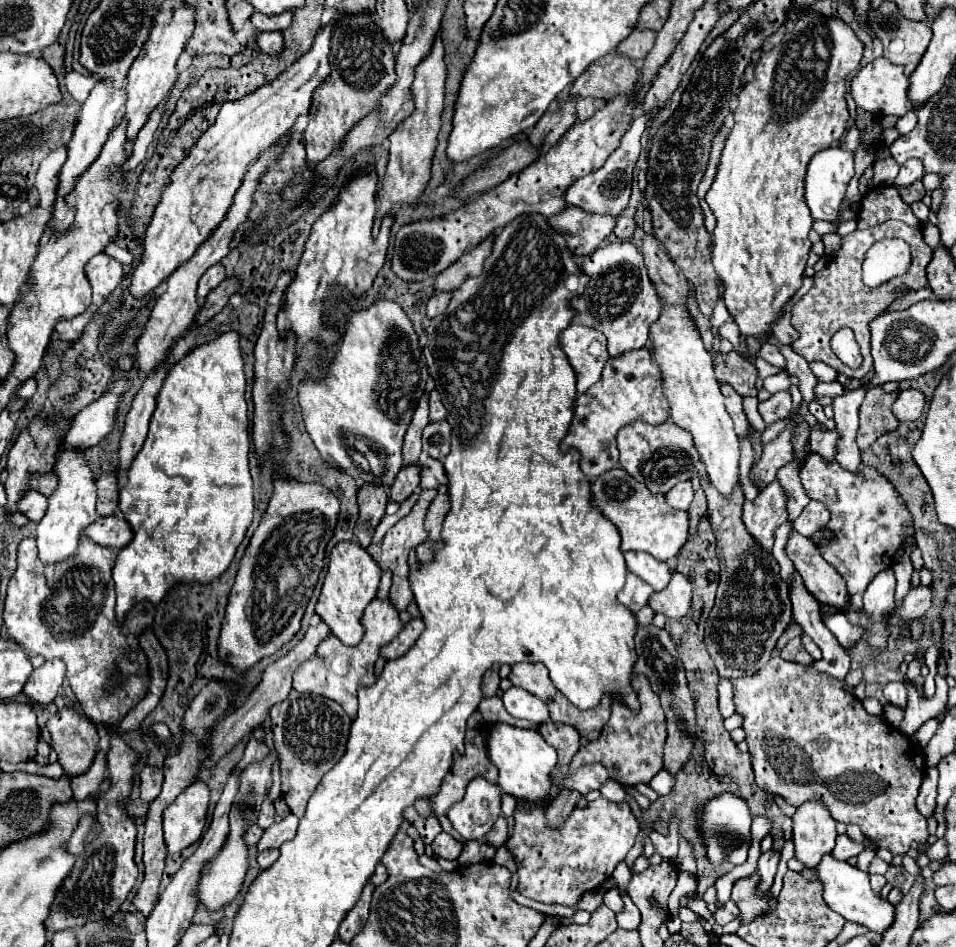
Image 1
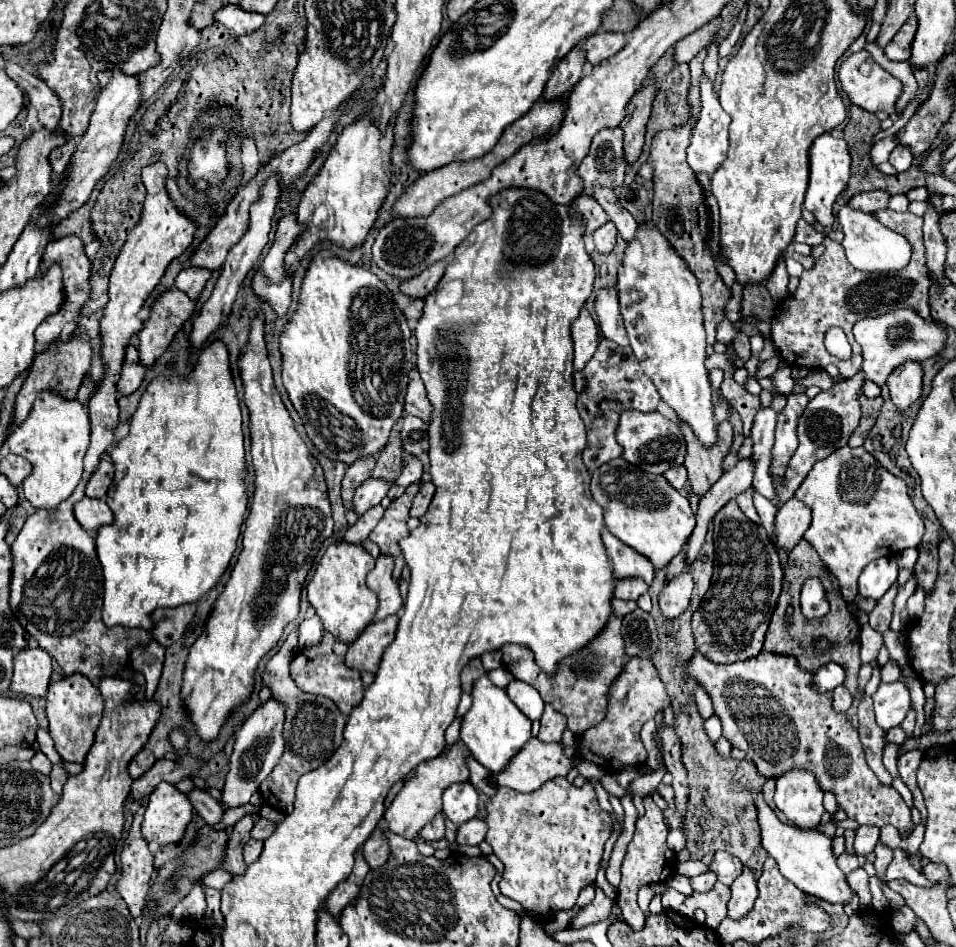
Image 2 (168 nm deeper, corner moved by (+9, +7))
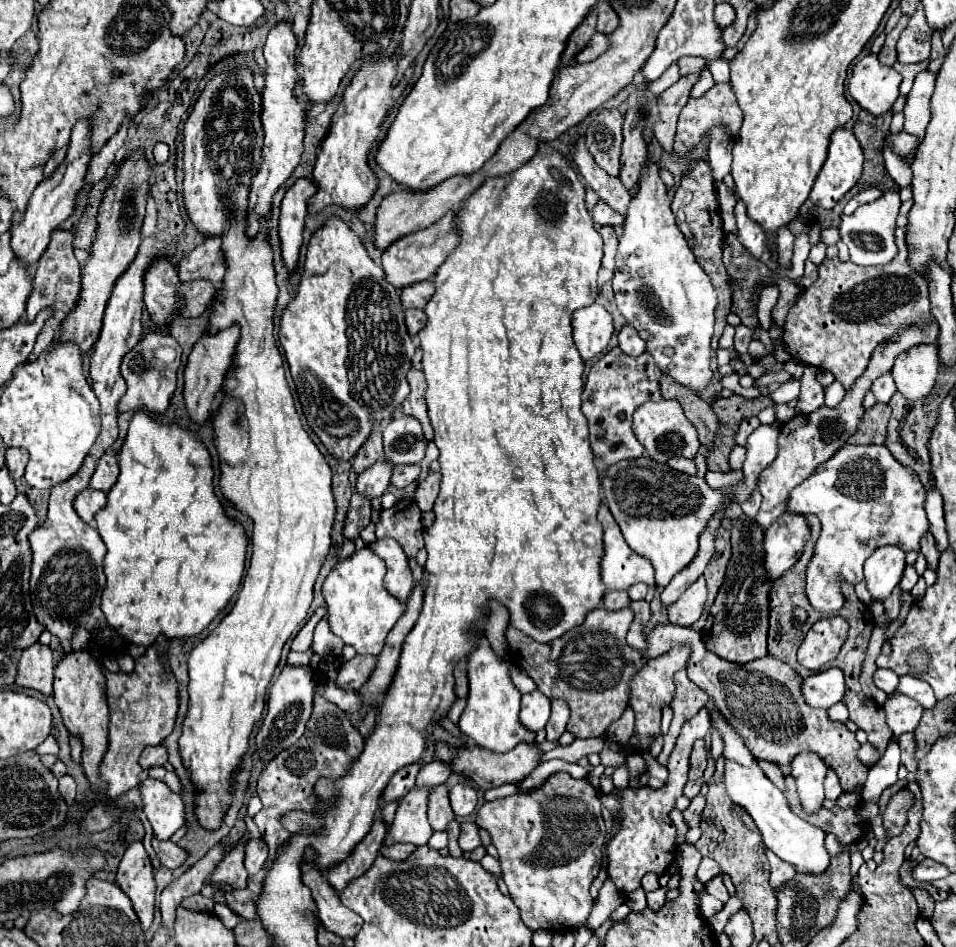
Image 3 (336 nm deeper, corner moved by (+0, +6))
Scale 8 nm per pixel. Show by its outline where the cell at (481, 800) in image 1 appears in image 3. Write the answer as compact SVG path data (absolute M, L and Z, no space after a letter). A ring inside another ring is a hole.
M457 783L451 791L449 791L449 799L451 799L451 807L453 813L457 817L467 817L475 811L477 807L477 791L467 785L467 783Z

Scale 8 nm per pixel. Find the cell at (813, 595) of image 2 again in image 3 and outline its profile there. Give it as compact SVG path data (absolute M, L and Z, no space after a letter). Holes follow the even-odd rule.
M846 444L825 463L821 463L813 475L809 475L797 489L791 491L787 501L787 513L815 513L821 521L821 535L815 543L813 557L807 567L807 597L809 603L825 613L835 615L843 603L841 581L857 585L863 579L863 563L881 545L897 545L899 549L919 551L919 539L929 529L929 521L923 511L925 487L913 469L901 465L885 445Z

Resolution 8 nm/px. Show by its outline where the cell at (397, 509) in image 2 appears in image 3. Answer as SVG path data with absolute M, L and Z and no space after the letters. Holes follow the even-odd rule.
M399 499L391 509L383 509L377 521L377 539L393 537L411 559L423 547L421 509L413 499Z

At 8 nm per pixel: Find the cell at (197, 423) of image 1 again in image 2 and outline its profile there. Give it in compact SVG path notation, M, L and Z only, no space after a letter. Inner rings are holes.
M214 340L210 346L206 346L198 362L192 366L188 374L160 374L154 378L148 386L146 392L140 398L138 410L132 416L130 432L126 438L122 438L116 448L110 452L112 464L116 468L114 472L114 484L108 490L106 504L114 512L114 524L104 526L98 530L96 536L96 552L98 560L102 564L104 572L104 608L102 608L102 620L106 626L128 626L128 628L152 628L152 620L148 618L156 608L168 608L168 606L180 606L186 602L196 602L200 600L224 574L224 570L230 564L230 558L236 548L236 540L240 534L240 526L244 522L244 512L248 508L248 494L246 494L246 460L244 460L244 444L242 444L242 415L238 408L238 396L230 372L230 360L228 360L228 350L220 340Z

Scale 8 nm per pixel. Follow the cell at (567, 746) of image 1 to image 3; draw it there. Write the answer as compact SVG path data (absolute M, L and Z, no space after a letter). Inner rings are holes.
M553 699L551 701L551 717L549 717L547 725L545 725L547 741L557 741L561 737L561 733L565 731L567 719L569 719L569 707L565 705L565 701Z

